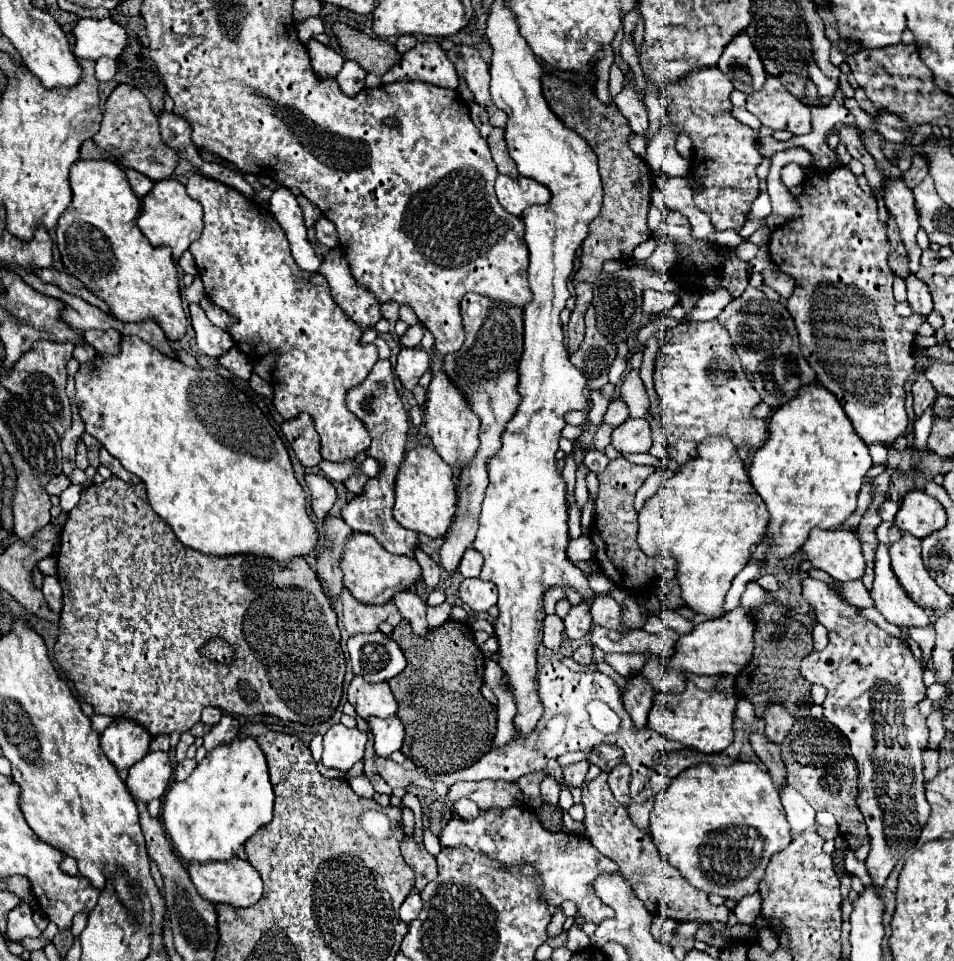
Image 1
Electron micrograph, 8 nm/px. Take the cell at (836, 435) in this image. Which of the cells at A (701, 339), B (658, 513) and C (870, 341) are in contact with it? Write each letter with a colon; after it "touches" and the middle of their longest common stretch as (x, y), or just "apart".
A: touches (767, 437)
B: touches (763, 503)
C: touches (844, 412)

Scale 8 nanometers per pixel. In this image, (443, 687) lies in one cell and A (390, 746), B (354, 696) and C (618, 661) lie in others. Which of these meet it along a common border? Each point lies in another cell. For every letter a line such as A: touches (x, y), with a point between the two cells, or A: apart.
A: touches (404, 730)
B: touches (393, 696)
C: apart

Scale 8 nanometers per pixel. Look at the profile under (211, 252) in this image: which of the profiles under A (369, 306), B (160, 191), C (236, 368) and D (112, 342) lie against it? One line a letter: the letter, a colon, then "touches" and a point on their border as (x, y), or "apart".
A: touches (337, 303)
B: touches (202, 213)
C: touches (244, 354)
D: apart

